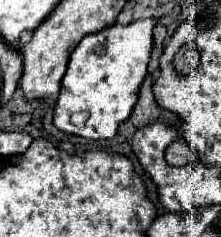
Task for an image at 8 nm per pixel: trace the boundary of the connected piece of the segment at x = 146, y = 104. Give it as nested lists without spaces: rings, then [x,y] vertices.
[[[151,74],[145,76],[145,80],[143,80],[143,84],[141,84],[141,90],[139,90],[137,104],[135,104],[135,108],[133,108],[131,116],[129,116],[129,120],[131,120],[135,126],[147,124],[147,122],[151,122],[151,120],[155,120],[155,118],[163,118],[163,120],[165,120],[165,116],[167,116],[165,110],[159,110],[159,108],[155,106],[155,100],[153,100],[151,90],[149,90],[149,82],[153,82],[153,76],[151,76]]]

